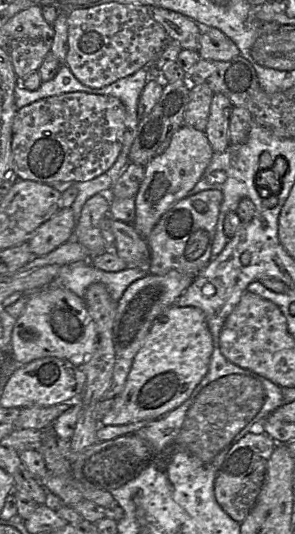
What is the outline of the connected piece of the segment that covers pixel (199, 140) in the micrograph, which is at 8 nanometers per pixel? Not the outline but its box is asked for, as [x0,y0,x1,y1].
[134,124,214,240]

